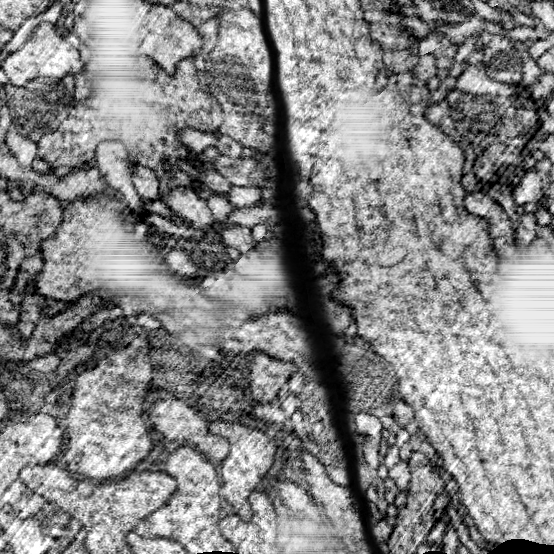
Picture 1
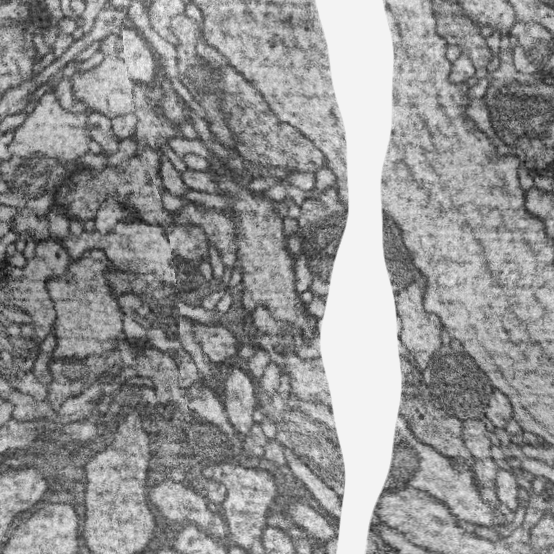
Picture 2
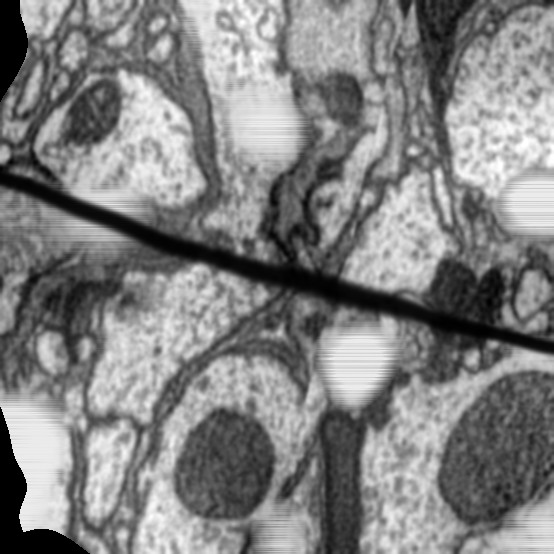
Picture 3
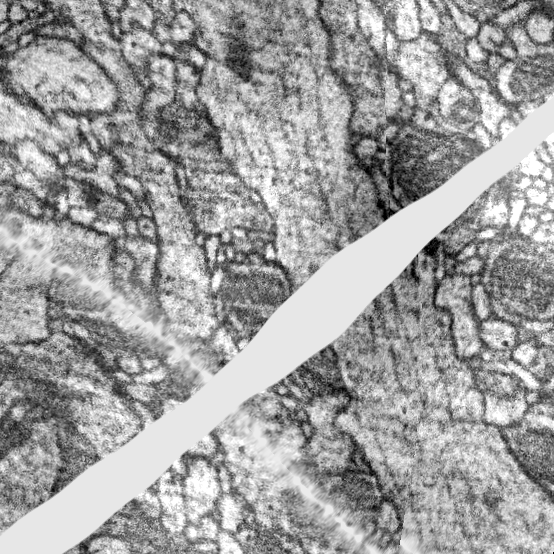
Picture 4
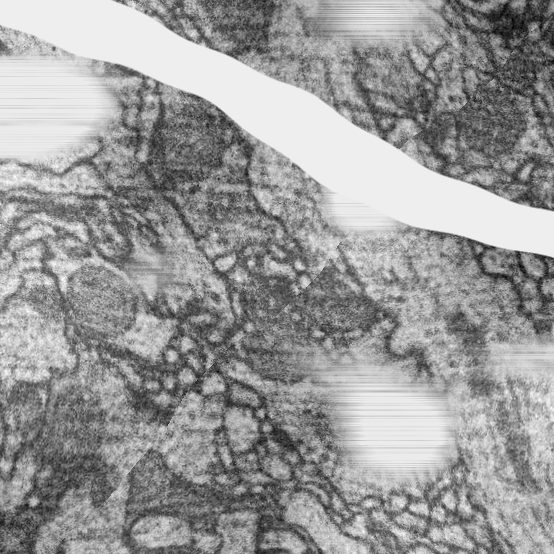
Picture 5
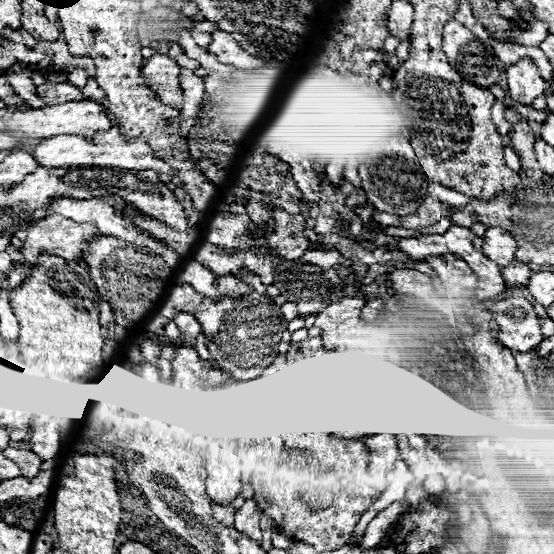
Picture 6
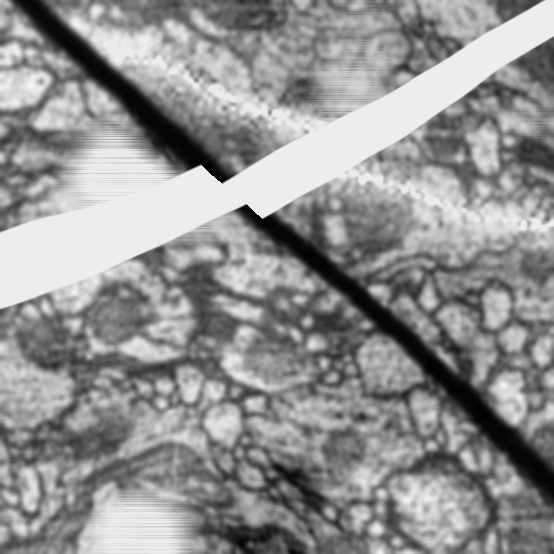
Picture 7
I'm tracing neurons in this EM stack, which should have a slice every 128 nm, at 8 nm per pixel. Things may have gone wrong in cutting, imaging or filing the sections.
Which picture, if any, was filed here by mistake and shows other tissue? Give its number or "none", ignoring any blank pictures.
3

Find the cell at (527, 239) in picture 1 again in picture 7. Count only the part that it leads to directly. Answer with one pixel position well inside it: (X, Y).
(496, 303)

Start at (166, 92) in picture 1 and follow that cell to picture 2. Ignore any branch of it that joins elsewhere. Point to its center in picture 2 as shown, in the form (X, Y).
(141, 182)

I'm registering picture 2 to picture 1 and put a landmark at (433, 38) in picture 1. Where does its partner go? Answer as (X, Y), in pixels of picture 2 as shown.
(494, 14)

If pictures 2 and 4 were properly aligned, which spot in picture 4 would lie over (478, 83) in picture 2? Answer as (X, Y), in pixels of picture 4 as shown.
(392, 130)

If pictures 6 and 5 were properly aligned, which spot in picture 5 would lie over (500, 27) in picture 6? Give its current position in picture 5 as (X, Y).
(539, 44)

